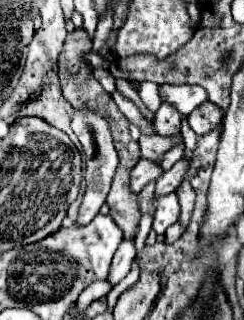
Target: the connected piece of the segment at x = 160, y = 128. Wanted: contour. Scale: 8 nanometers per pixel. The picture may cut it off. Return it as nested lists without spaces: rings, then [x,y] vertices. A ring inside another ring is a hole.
[[[161,105],[153,117],[153,125],[155,125],[155,133],[161,137],[181,135],[181,115],[177,115],[177,111],[173,111],[171,107]]]

